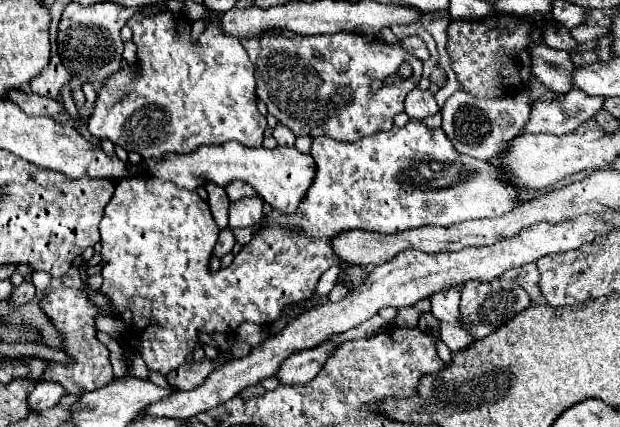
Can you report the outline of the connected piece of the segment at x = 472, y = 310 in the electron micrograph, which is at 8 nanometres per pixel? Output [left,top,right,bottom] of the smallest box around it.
[460,279,532,339]

